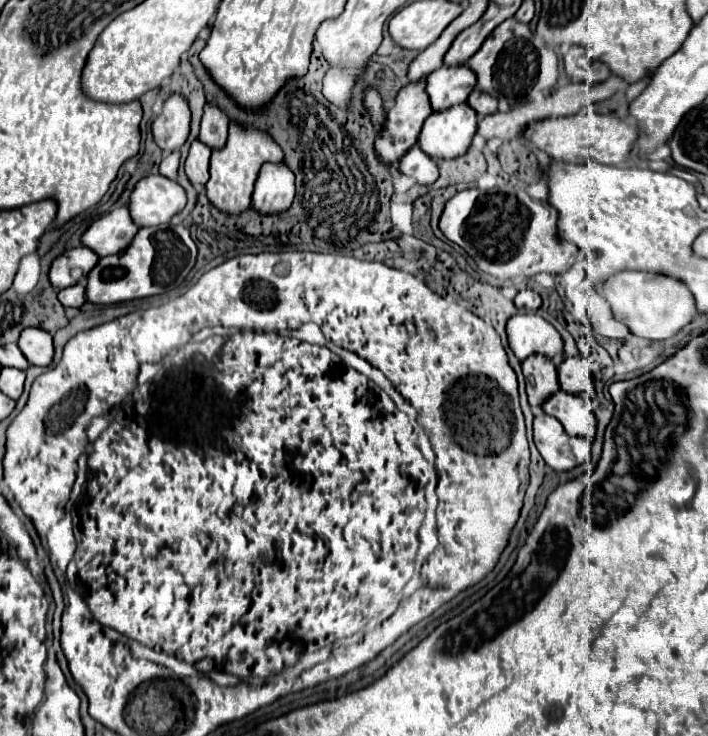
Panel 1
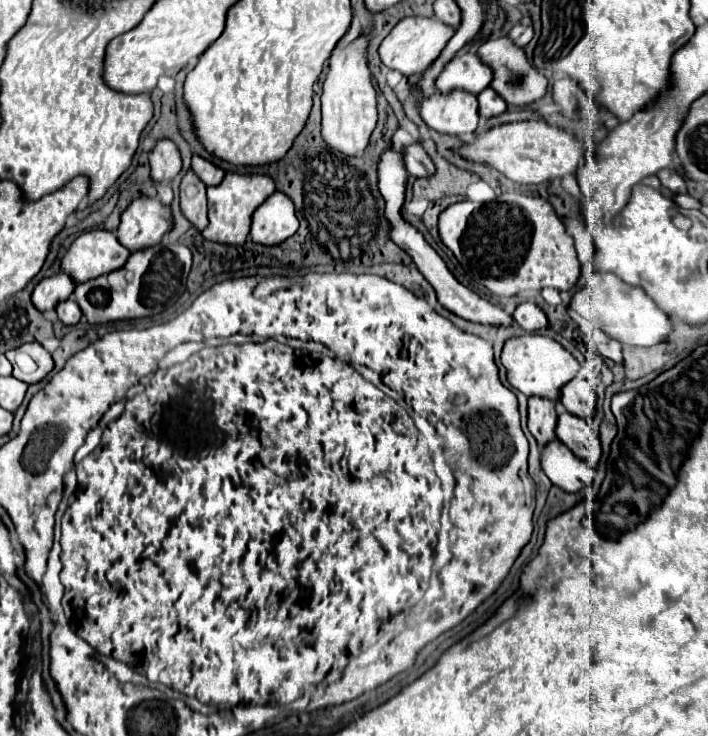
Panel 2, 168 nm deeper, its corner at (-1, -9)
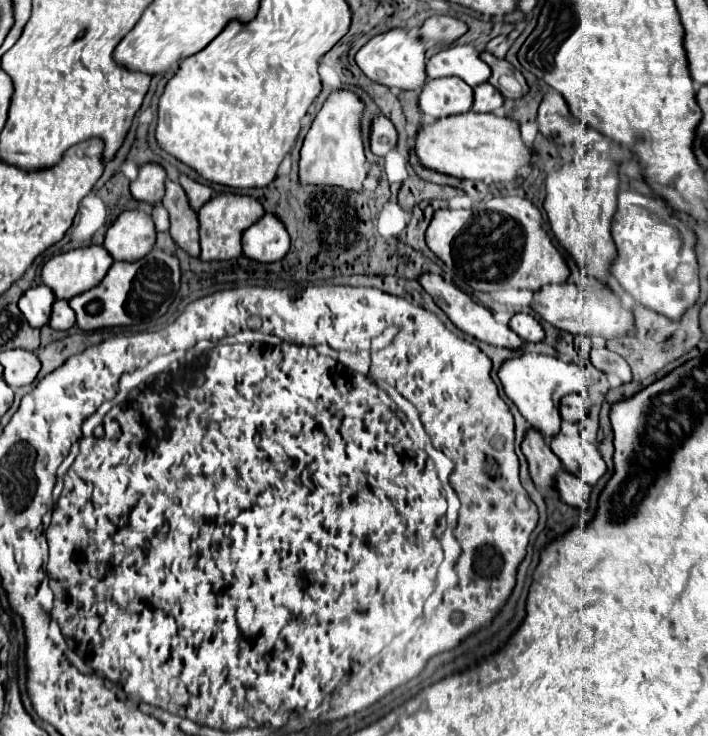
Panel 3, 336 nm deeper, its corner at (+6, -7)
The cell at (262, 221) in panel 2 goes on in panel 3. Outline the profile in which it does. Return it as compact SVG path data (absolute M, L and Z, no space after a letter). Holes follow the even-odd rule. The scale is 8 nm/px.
M265 214L257 224L243 232L243 254L255 262L279 262L289 252L289 234L281 220Z

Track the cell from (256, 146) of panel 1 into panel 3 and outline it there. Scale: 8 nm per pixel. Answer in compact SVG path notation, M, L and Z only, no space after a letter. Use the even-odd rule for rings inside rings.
M223 192L199 210L199 234L201 234L201 260L203 262L219 262L219 260L231 260L241 256L241 236L245 228L253 226L261 216L263 216L263 206L249 198L249 196L237 196Z

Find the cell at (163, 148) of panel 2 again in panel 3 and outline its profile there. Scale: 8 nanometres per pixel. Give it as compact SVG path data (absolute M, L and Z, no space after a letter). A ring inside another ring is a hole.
M145 164L139 168L139 176L131 182L131 196L137 202L155 206L165 194L165 172L159 164Z

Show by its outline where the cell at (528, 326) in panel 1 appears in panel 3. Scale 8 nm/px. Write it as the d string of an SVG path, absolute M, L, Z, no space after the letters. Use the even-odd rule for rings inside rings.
M521 354L513 360L507 360L501 366L499 378L501 378L505 394L517 406L517 410L523 414L529 428L541 432L545 442L551 442L553 434L557 434L557 430L561 426L559 400L565 394L573 394L573 392L581 394L583 400L587 400L587 380L585 380L583 370L577 364L567 364L553 356Z

